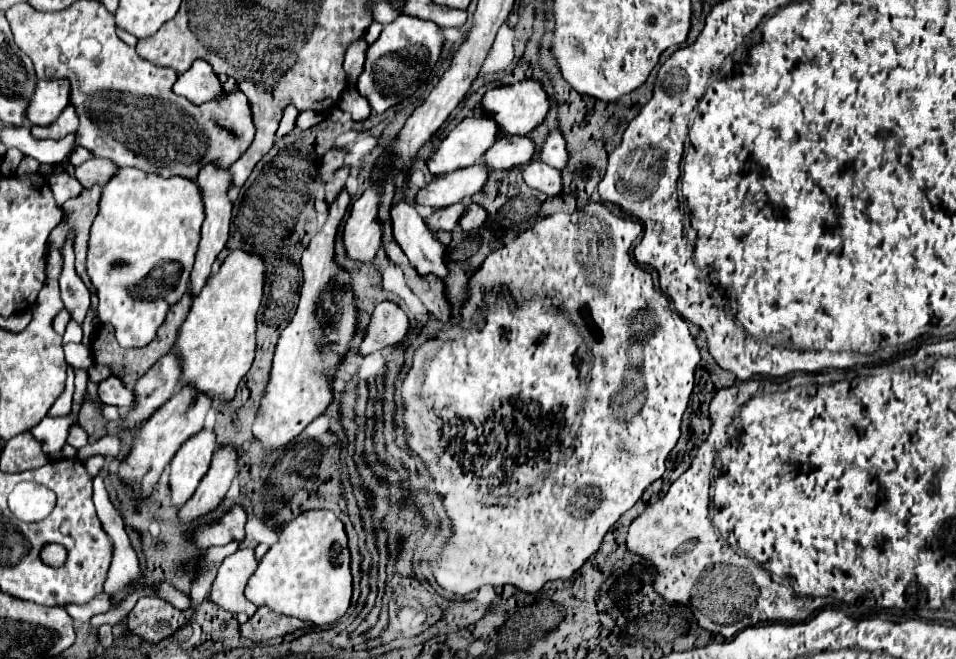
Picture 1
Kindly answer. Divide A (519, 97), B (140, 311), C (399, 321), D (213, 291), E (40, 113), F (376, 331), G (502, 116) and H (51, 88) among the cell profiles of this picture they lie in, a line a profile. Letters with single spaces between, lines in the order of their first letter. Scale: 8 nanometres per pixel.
A G
B
C F
D
E H

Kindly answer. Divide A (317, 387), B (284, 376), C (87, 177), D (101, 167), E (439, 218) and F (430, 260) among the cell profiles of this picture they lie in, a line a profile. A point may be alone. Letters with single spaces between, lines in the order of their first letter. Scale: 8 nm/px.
A B
C D
E
F

